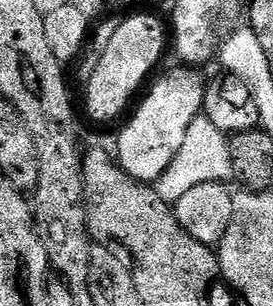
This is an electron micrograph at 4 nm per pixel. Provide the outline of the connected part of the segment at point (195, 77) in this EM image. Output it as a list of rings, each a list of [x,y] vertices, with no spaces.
[[[179,68],[164,74],[154,86],[149,86],[150,94],[141,98],[142,106],[133,110],[134,118],[123,127],[118,137],[116,160],[125,173],[138,181],[154,183],[164,175],[164,171],[168,171],[184,143],[184,135],[188,135],[188,127],[192,127],[195,117],[202,113],[207,78],[202,78],[197,68]]]

